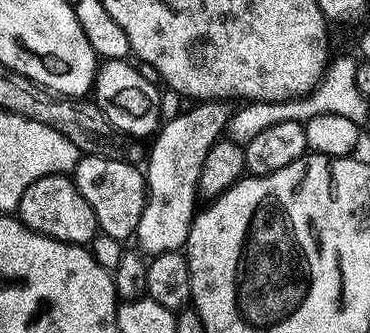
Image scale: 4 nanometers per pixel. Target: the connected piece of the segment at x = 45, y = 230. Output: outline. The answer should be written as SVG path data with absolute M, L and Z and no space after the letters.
M49 173L38 177L21 195L17 210L18 220L33 231L67 241L71 245L86 246L99 233L99 224L93 215L93 207L85 201L74 180L66 173Z

